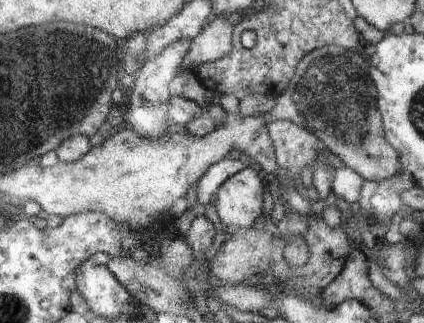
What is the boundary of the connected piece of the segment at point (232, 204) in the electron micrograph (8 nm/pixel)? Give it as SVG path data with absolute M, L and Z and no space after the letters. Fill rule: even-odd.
M247 167L237 172L218 189L212 205L219 213L221 223L230 230L237 228L251 229L255 218L263 208L263 186L260 174Z

